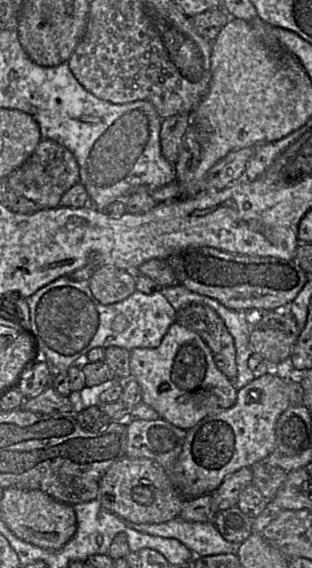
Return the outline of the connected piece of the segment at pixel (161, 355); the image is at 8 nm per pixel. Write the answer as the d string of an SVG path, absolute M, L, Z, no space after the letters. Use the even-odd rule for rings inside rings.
M174 322L169 327L160 345L156 348L135 348L130 351L131 378L136 380L142 392L142 403L153 408L172 425L188 430L203 418L218 414L232 405L237 398L233 381L215 365L212 352L202 338L195 332Z

